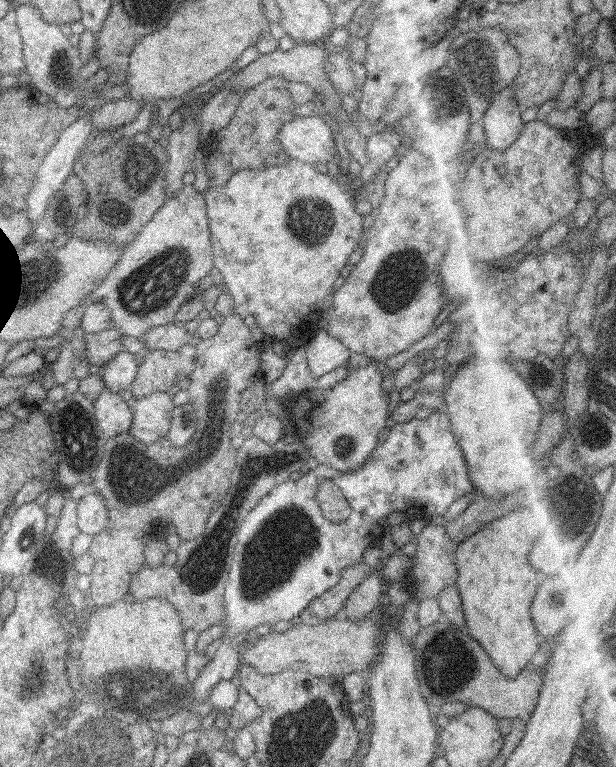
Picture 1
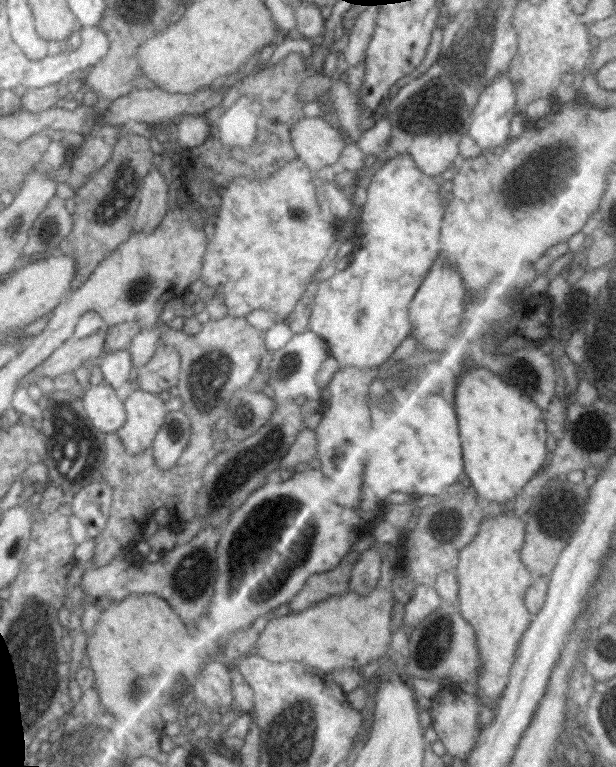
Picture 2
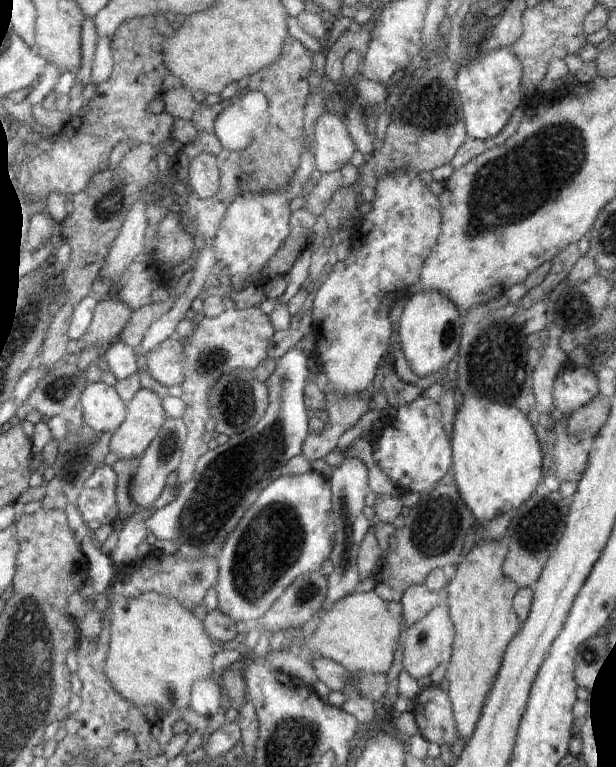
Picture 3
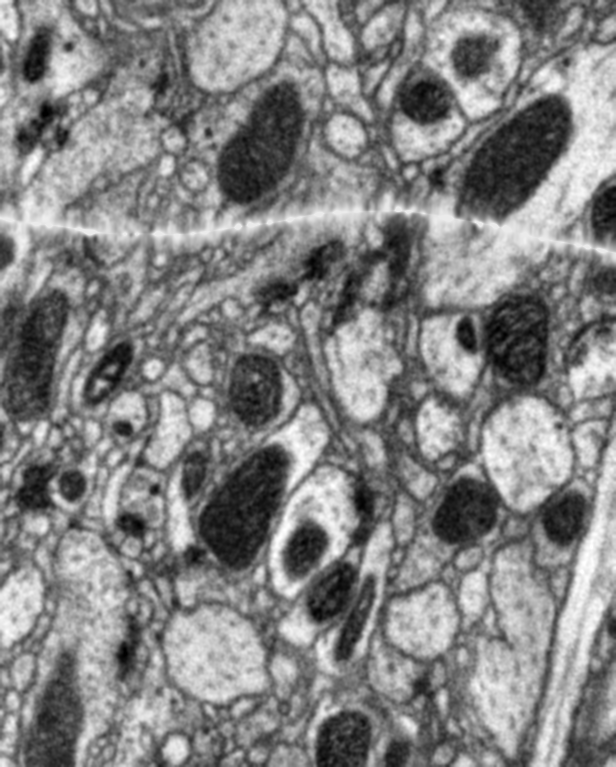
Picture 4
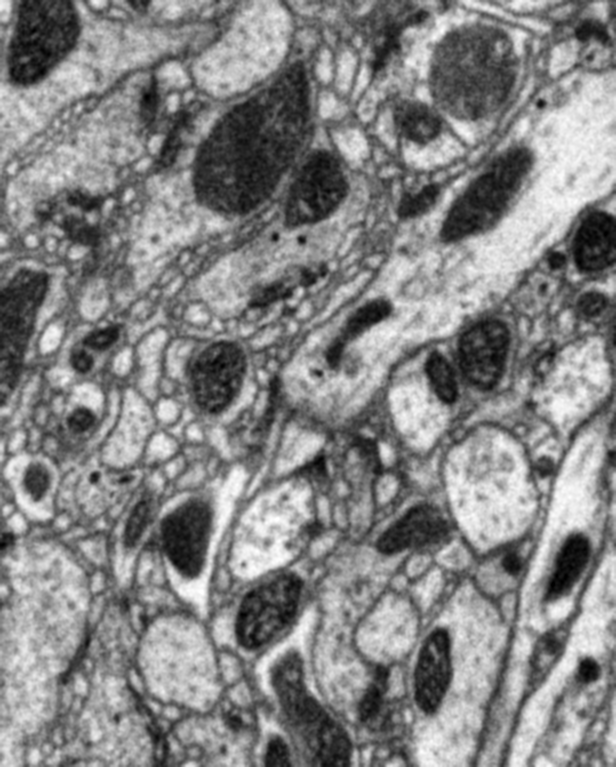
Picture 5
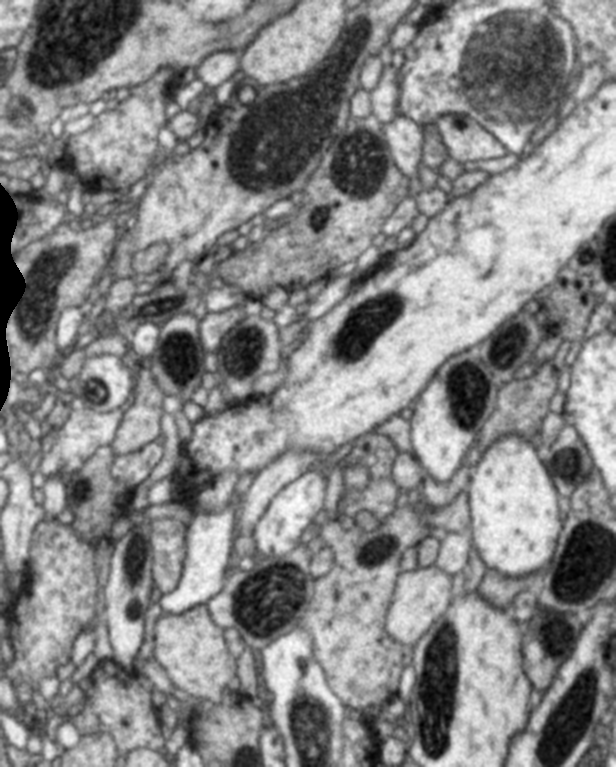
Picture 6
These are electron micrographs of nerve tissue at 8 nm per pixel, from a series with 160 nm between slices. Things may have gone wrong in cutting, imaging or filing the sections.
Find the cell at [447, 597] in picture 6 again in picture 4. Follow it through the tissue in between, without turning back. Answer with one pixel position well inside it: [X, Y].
[424, 625]

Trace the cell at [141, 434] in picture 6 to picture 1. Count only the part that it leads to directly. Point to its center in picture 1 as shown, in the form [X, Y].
[152, 415]

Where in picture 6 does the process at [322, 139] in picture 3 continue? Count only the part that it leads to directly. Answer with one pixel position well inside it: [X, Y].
[405, 139]

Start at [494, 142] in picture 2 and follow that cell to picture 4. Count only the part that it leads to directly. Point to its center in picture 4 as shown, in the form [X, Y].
[477, 54]

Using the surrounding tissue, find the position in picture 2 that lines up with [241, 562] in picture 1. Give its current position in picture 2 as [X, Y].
[236, 560]

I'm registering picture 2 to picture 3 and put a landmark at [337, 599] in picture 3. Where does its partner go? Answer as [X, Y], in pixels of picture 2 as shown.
[340, 595]

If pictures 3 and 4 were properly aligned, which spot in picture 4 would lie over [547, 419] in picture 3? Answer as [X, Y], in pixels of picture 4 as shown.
[579, 397]

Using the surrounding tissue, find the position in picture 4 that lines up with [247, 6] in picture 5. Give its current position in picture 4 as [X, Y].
[241, 3]

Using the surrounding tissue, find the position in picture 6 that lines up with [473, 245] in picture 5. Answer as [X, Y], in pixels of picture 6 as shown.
[509, 241]

